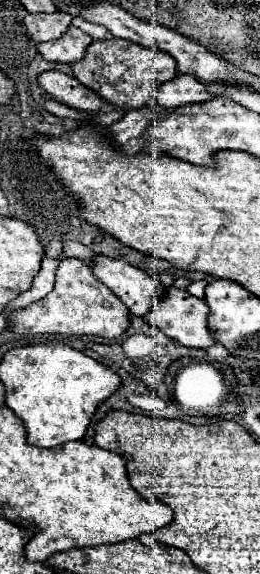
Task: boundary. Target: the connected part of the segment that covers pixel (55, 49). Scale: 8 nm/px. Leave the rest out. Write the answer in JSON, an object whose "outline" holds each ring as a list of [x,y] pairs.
{"outline":[[[69,26],[69,32],[63,38],[51,40],[51,42],[39,42],[37,50],[45,60],[71,64],[85,56],[91,42],[93,42],[93,38],[89,34],[81,32],[75,26]]]}

